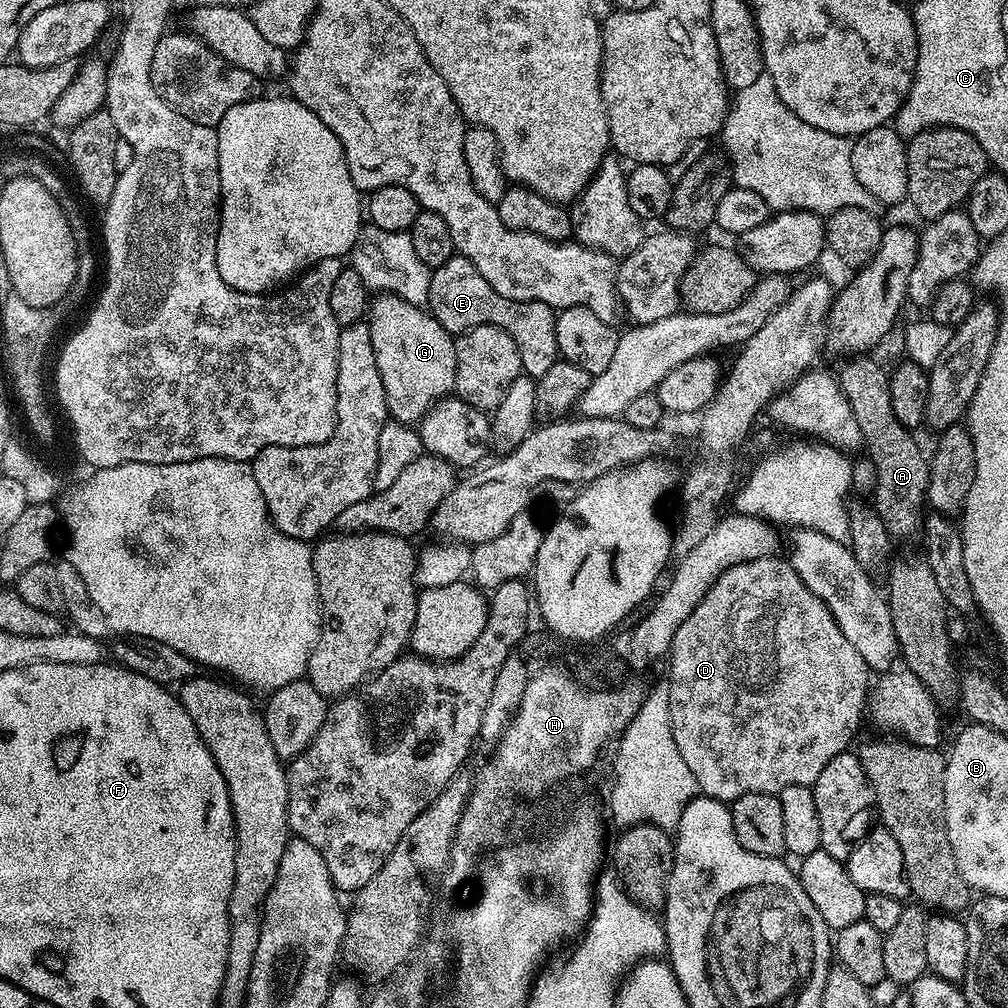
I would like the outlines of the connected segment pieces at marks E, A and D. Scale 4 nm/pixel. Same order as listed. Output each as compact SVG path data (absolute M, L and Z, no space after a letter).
M454 254L442 266L432 269L430 278L430 294L427 307L432 317L447 332L459 334L468 332L474 326L498 326L514 338L518 346L518 354L522 358L525 377L539 378L554 366L560 351L558 350L558 334L556 333L556 312L546 302L518 302L510 298L502 298L482 274L478 274L478 266L465 256Z
M856 354L841 366L838 371L840 389L846 394L846 402L850 402L850 410L854 410L854 418L858 418L858 430L862 430L863 451L868 451L872 459L872 468L876 471L876 500L874 507L876 513L882 518L886 530L897 541L904 540L921 531L924 527L926 515L926 497L928 494L928 461L926 452L920 449L920 444L915 440L913 433L902 422L898 422L894 415L894 406L890 406L890 375L889 369L883 368L876 360L871 360L871 355Z
M767 556L761 560L751 560L745 564L726 570L713 582L709 592L705 594L694 612L690 614L682 626L674 634L671 651L666 656L668 677L666 683L670 690L670 726L674 730L674 743L690 766L690 774L698 782L700 792L713 796L715 800L731 802L742 798L747 792L770 792L779 794L786 786L809 786L815 784L818 774L826 770L826 762L838 754L849 751L853 747L852 739L860 728L860 719L866 716L866 701L870 695L870 669L862 662L862 654L846 642L846 634L838 630L838 622L830 614L830 610L815 594L798 578L787 559Z

